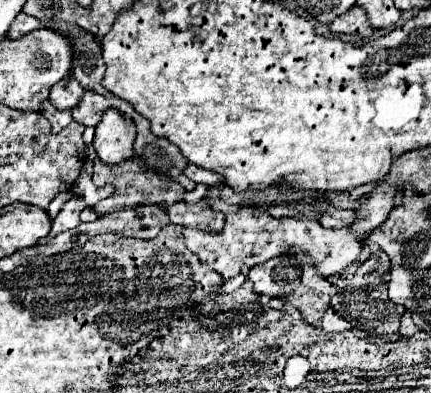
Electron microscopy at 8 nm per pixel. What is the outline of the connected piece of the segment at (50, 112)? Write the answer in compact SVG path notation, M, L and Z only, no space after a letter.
M48 100L46 102L42 102L42 114L50 120L50 130L52 130L52 134L56 134L56 132L60 132L62 128L66 128L70 122L72 122L72 114L70 114L70 110L66 112L66 110L58 110L58 108L54 108Z

